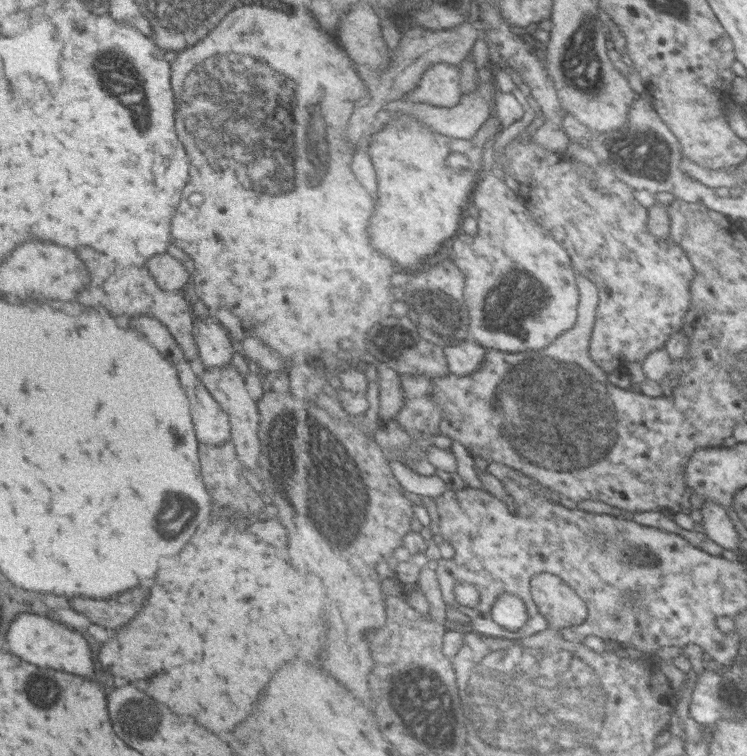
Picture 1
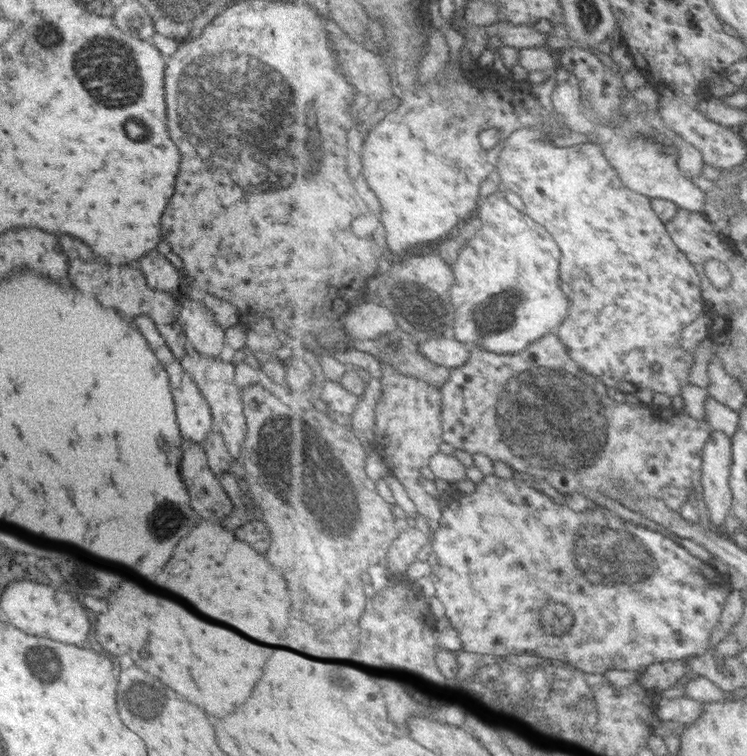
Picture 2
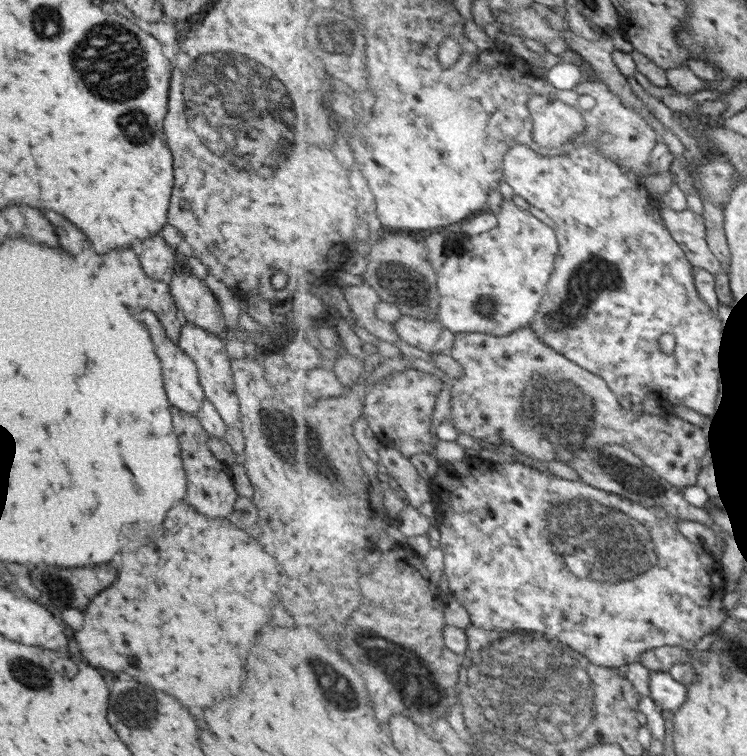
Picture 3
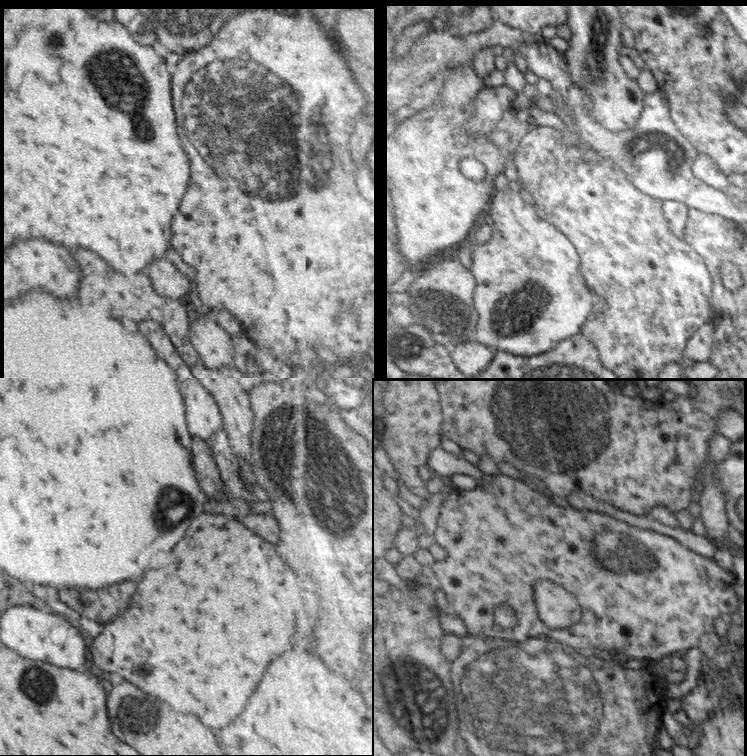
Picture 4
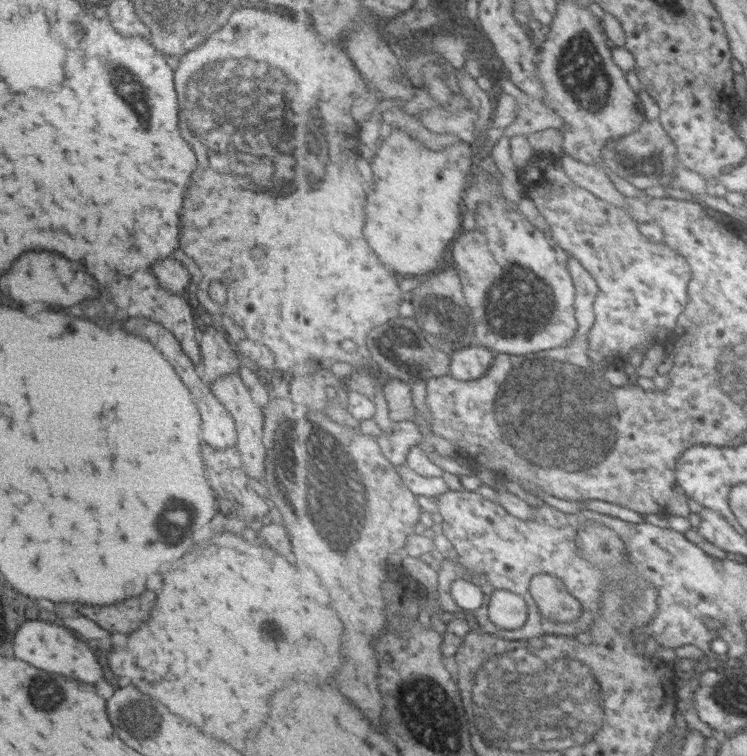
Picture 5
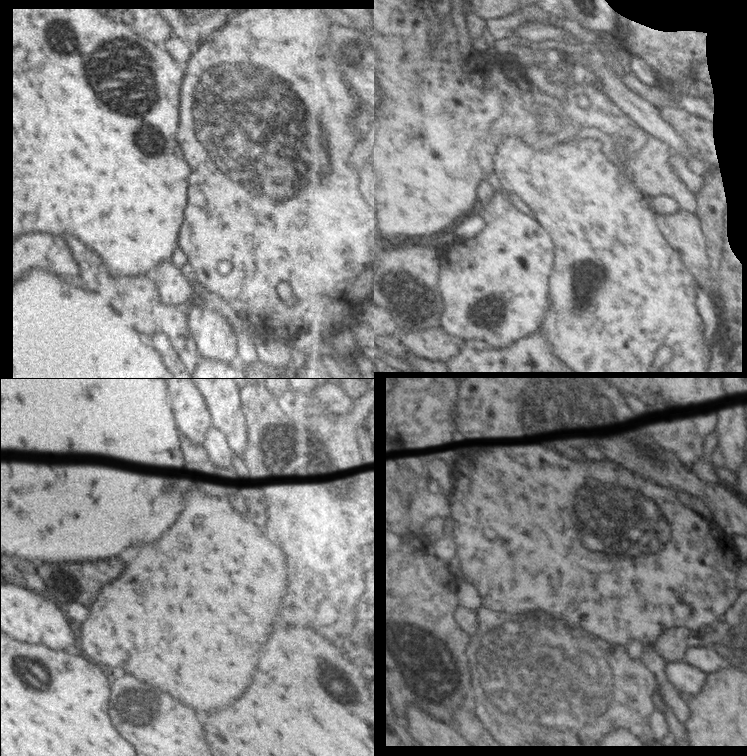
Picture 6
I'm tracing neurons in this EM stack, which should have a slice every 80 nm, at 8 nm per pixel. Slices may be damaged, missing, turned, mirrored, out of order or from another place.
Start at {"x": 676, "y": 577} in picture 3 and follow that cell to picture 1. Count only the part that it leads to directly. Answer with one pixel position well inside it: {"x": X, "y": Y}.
{"x": 681, "y": 591}

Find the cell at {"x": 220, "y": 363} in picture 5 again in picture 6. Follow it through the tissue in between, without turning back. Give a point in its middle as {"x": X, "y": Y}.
{"x": 215, "y": 339}

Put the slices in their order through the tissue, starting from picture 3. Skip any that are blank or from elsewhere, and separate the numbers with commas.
3, 6, 2, 4, 1, 5

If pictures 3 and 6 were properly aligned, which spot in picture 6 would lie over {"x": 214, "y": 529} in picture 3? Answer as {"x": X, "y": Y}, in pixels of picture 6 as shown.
{"x": 214, "y": 514}

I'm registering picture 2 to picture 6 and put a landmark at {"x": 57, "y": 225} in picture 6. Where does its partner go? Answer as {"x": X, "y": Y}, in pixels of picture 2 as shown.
{"x": 41, "y": 214}

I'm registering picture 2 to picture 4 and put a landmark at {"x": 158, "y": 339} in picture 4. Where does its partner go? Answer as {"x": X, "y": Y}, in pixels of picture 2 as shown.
{"x": 151, "y": 336}

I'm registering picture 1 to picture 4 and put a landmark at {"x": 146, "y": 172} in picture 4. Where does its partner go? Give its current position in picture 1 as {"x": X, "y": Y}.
{"x": 142, "y": 163}

